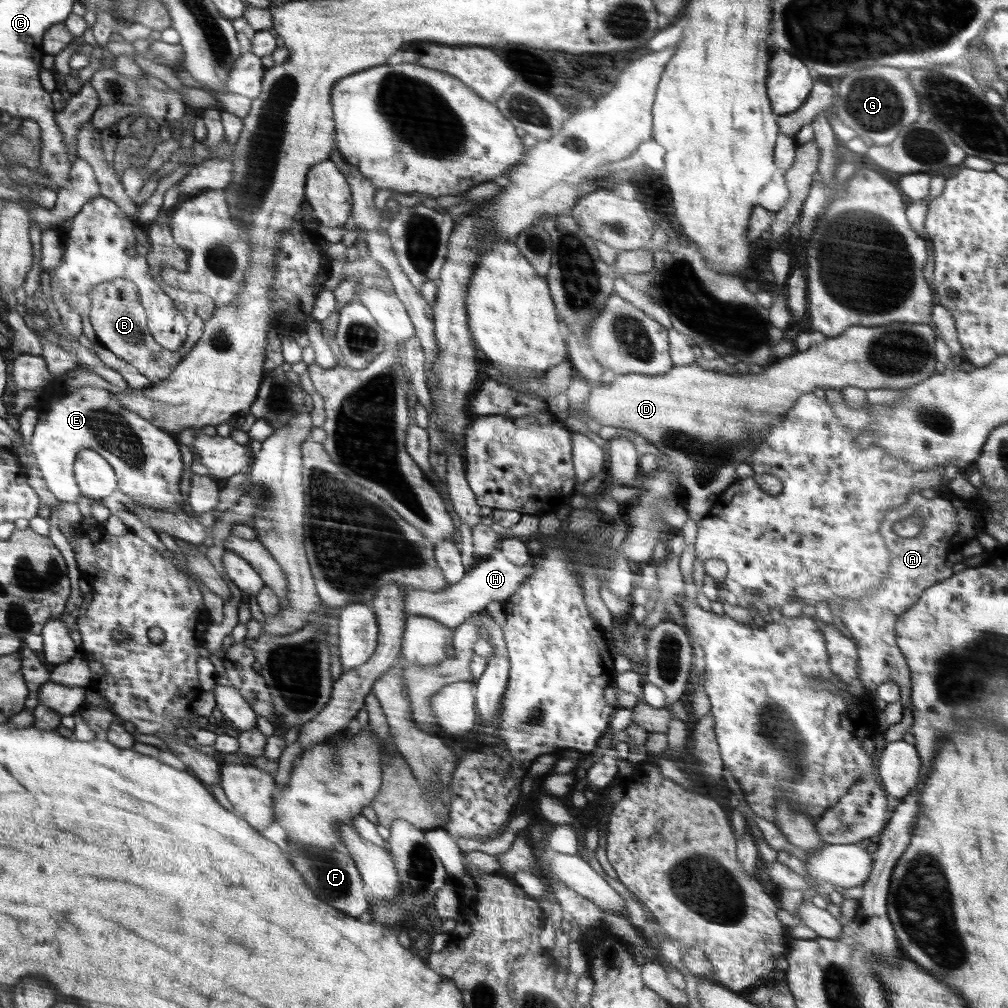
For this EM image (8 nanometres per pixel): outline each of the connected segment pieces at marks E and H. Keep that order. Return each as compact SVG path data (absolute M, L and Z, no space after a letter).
M84 386L80 389L67 390L66 396L62 398L55 396L50 408L43 412L38 419L30 448L36 458L36 464L43 474L48 490L54 494L60 503L78 503L80 492L77 481L75 480L74 462L80 451L95 450L107 459L108 464L115 469L116 476L119 476L119 490L130 497L136 503L144 504L146 507L152 507L156 511L162 509L183 509L182 494L180 494L180 476L184 470L182 458L178 444L150 421L144 420L139 413L128 410L123 406L119 398L111 392L110 389Z
M499 549L490 554L475 565L459 580L458 583L449 585L442 590L427 590L406 586L405 589L405 614L420 616L420 618L432 618L442 621L444 625L455 629L471 615L479 614L492 602L492 600L505 601L510 598L520 585L533 573L534 560L528 561L522 566L514 564Z

